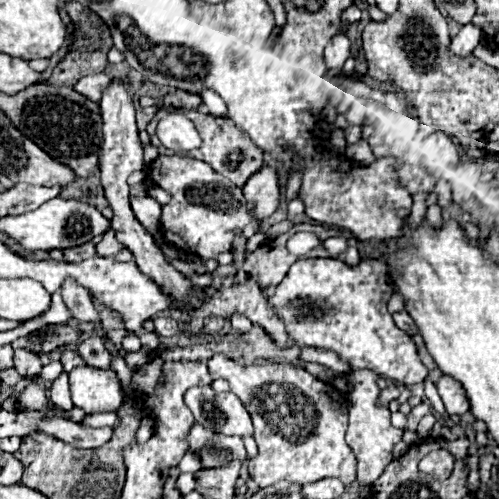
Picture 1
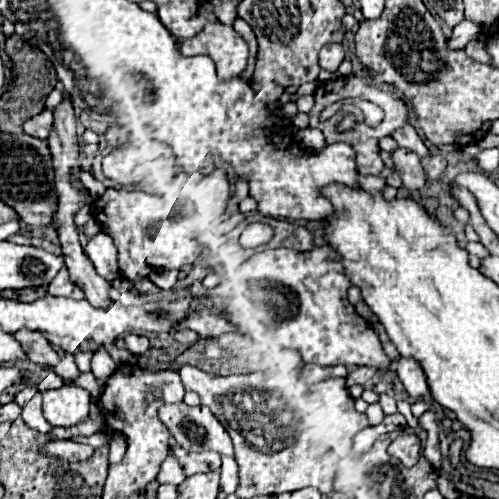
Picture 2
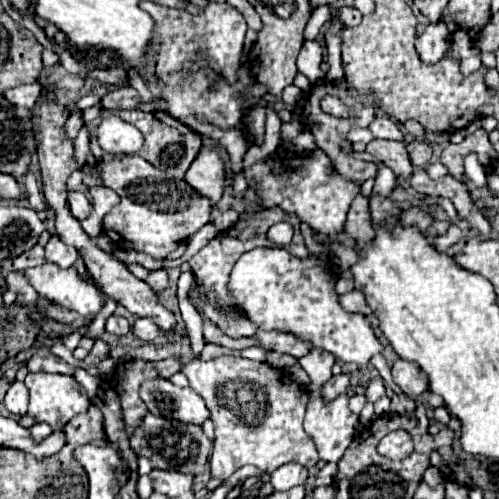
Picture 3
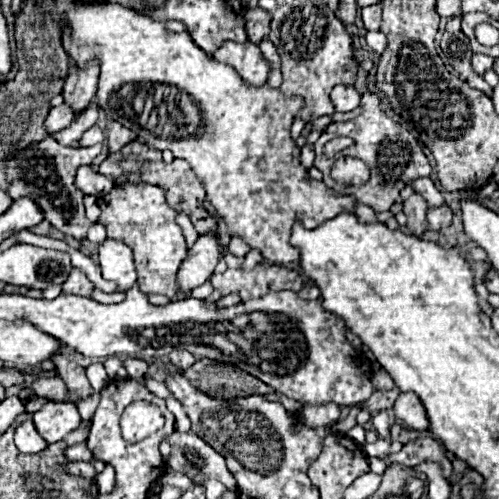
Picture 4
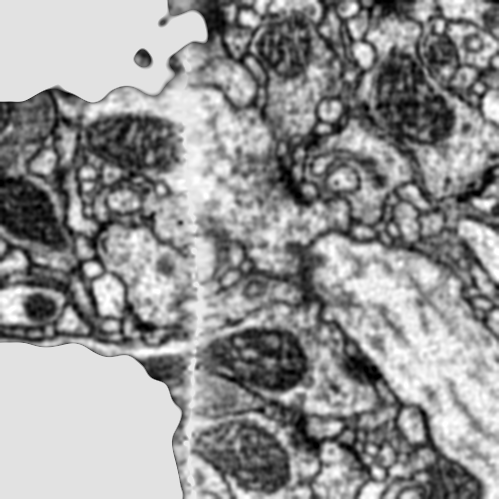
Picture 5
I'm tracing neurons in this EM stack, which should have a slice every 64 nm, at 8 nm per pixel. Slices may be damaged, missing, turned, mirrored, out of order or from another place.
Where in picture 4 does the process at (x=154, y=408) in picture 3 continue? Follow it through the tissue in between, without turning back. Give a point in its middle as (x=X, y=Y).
(x=189, y=454)

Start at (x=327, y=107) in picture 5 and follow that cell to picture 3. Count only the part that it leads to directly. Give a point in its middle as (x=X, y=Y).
(x=309, y=61)

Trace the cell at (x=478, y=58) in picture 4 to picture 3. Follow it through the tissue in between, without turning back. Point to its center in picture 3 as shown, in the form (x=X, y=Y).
(x=433, y=46)

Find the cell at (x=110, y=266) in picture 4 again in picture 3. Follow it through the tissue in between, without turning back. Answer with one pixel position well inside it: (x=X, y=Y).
(x=79, y=206)

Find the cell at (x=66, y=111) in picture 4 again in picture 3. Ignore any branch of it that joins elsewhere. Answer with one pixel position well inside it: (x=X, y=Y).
(x=25, y=96)

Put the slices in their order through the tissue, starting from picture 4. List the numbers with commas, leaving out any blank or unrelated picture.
4, 5, 2, 1, 3

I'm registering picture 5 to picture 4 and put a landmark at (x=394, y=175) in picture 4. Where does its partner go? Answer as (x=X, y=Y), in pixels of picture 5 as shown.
(x=384, y=185)

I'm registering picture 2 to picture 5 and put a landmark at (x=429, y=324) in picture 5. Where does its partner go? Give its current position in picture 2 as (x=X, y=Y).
(x=428, y=272)

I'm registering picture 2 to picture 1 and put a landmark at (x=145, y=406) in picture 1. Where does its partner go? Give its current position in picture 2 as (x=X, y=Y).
(x=120, y=423)

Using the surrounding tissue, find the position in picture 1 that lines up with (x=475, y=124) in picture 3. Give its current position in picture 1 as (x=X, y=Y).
(x=496, y=133)

